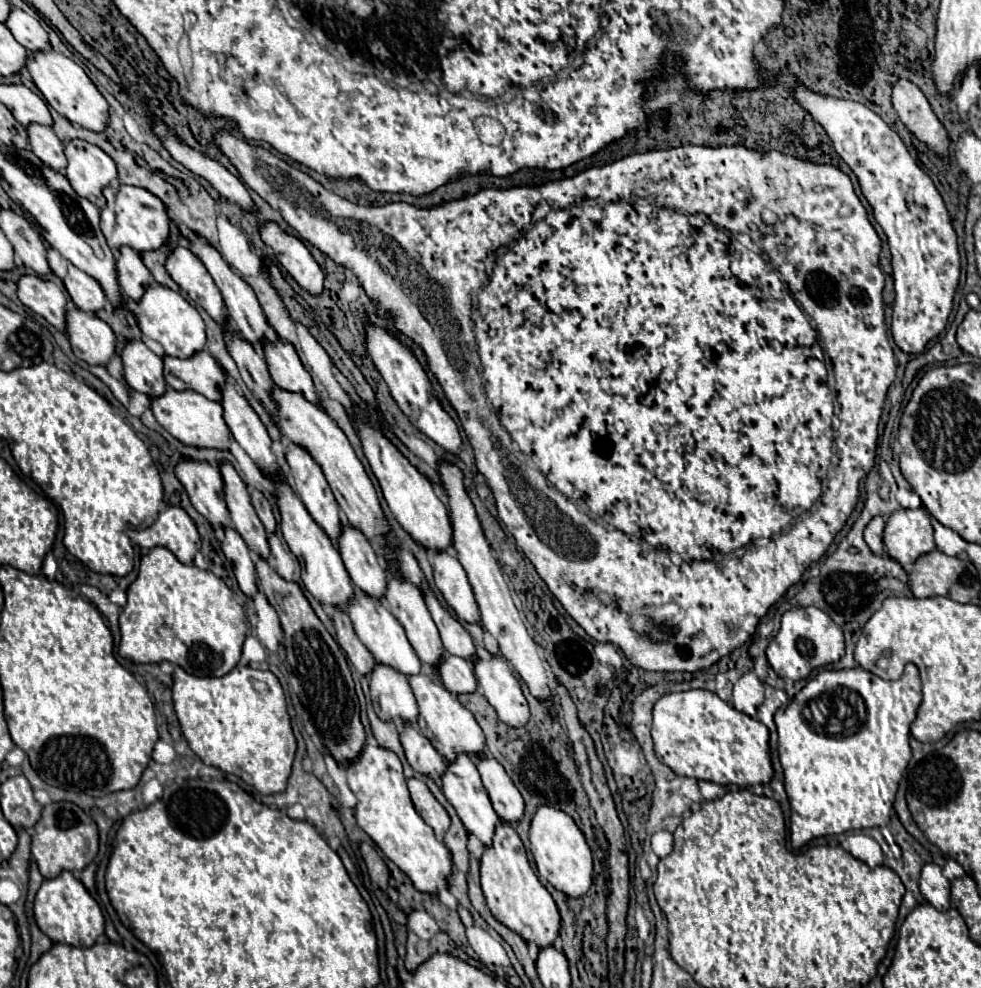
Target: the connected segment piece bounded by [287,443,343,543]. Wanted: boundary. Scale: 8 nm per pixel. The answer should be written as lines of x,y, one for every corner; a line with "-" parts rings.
295,443
289,445
287,465
289,465
289,475
293,479
293,491
299,495
305,509
313,517
313,521
327,533
327,537
333,543
337,543
337,539
341,535
341,529
343,529
343,517
341,517
339,505
337,505
335,497
333,497
333,491
331,491
331,487
329,487
329,483
327,483
327,479
325,479
325,475
321,471
321,467
315,463
315,459
311,459
311,455
303,447
299,447

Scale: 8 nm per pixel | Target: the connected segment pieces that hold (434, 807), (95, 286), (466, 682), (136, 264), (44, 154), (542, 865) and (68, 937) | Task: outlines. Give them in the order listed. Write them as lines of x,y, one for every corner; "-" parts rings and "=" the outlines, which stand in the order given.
407,779
409,785
409,793
411,793
411,801
417,809
417,813
421,815
421,819
433,827
437,837
443,837
445,831
449,829
449,815
447,811
437,803
437,799
431,795
431,791
427,789
427,785
419,779
=
69,265
69,271
67,271
67,277
63,279
63,283
65,283
65,289
69,291
73,303
81,311
97,313
105,307
107,297
103,293
101,285
93,277
89,277
81,269
77,269
75,265
=
447,653
443,663
437,667
437,673
439,673
445,689
453,695
477,691
477,677
473,673
473,665
461,657
=
121,247
121,257
117,257
117,269
119,269
119,283
121,289
135,301
143,297
143,291
147,289
147,283
153,281
149,269
141,261
141,255
135,253
131,247
=
33,123
33,125
27,127
27,133
29,133
31,151
43,163
47,163
47,167
63,173
65,167
67,167
67,159
65,159
65,153
63,153
63,143
55,135
55,131
51,127
43,127
43,125
=
539,807
531,823
529,841
531,841
531,853
537,863
537,871
547,883
551,883
557,891
565,893
571,899
579,899
589,891
593,883
591,851
583,833
567,813
553,807
=
63,871
55,879
43,881
43,885
39,887
39,891
35,895
33,913
35,913
35,921
37,921
39,929
51,941
67,943
73,947
91,947
91,945
95,945
97,937
103,935
103,931
105,931
105,919
103,919
99,905
87,893
83,883
79,879
75,879
69,871

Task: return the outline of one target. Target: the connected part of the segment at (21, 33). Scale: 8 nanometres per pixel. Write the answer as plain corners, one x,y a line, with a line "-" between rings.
13,9
7,23
9,31
13,33
13,37
29,51
29,53
37,53
37,51
43,51
47,45
49,45
49,35
47,31
41,27
41,23
27,15
25,11
21,9

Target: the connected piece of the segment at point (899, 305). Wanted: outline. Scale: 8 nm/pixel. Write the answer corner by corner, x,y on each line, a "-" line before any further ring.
797,79
793,83
795,101
825,129
837,155
857,175
861,191
887,235
895,279
893,339
901,351
921,353
945,329
959,283
957,235
945,203
927,173
917,167
899,135
875,111
857,101
813,93

